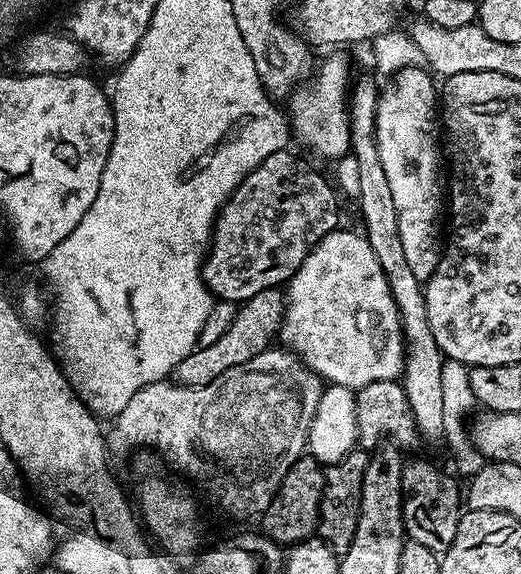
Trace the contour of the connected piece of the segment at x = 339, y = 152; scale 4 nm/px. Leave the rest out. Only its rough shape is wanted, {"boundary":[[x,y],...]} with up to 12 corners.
{"boundary":[[344,52],[287,99],[293,135],[324,158],[351,151],[354,73]]}

